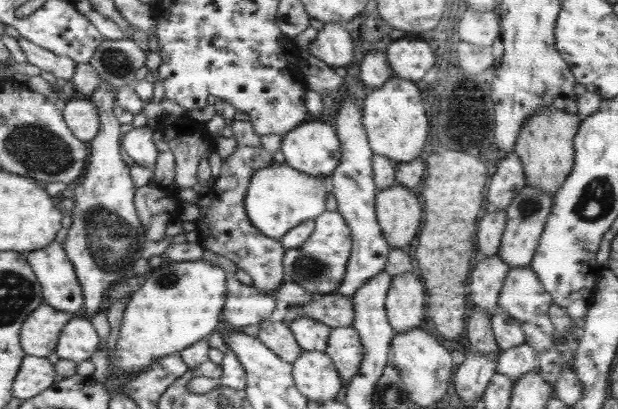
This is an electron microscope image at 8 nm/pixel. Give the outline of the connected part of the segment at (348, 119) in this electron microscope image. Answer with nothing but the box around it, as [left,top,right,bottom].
[329,96,389,300]

